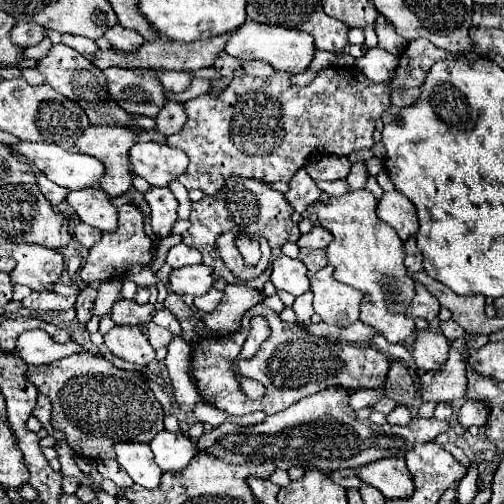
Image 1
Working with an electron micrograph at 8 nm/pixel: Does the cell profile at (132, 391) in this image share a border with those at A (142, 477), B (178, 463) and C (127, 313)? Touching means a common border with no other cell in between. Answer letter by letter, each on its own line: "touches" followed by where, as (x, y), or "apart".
A: touches (124, 442)
B: touches (156, 435)
C: apart

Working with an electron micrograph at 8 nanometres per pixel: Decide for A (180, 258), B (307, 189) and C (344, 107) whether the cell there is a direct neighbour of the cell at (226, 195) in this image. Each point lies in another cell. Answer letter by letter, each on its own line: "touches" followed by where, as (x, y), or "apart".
A: touches (196, 249)
B: touches (288, 202)
C: touches (236, 176)

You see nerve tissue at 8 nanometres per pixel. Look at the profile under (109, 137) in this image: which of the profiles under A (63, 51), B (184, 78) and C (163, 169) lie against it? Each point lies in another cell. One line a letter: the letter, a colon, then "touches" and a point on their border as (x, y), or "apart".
A: touches (115, 124)
B: apart
C: touches (129, 157)

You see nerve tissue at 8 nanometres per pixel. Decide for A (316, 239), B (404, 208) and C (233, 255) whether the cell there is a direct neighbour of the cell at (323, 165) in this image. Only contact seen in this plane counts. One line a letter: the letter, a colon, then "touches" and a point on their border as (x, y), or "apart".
A: apart
B: apart
C: apart

